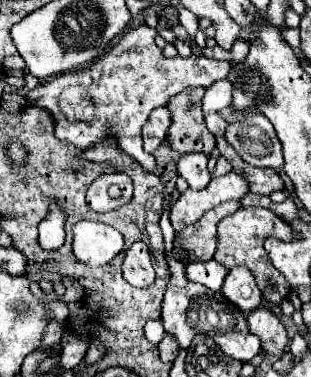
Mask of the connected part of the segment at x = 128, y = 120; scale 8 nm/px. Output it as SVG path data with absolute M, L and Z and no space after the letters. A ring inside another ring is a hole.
M146 24L126 32L122 36L122 40L102 58L86 64L80 70L56 76L50 82L28 92L26 94L27 103L50 110L50 114L56 120L56 136L60 140L66 140L78 148L88 148L88 146L104 140L106 136L112 136L118 142L122 152L132 156L146 172L152 172L156 168L156 160L152 154L146 154L142 148L142 126L146 124L148 114L158 106L166 106L172 96L180 94L182 90L186 90L190 86L204 86L204 88L212 86L216 80L226 78L226 74L230 70L230 62L220 62L220 60L212 60L212 58L204 58L204 56L196 56L196 54L192 54L188 58L182 58L182 56L168 58L154 44L154 38L156 38L156 30L148 28ZM70 86L84 86L86 90L90 90L88 94L90 94L90 100L94 106L92 120L70 122L62 114L60 94L62 94L62 90L66 90Z

